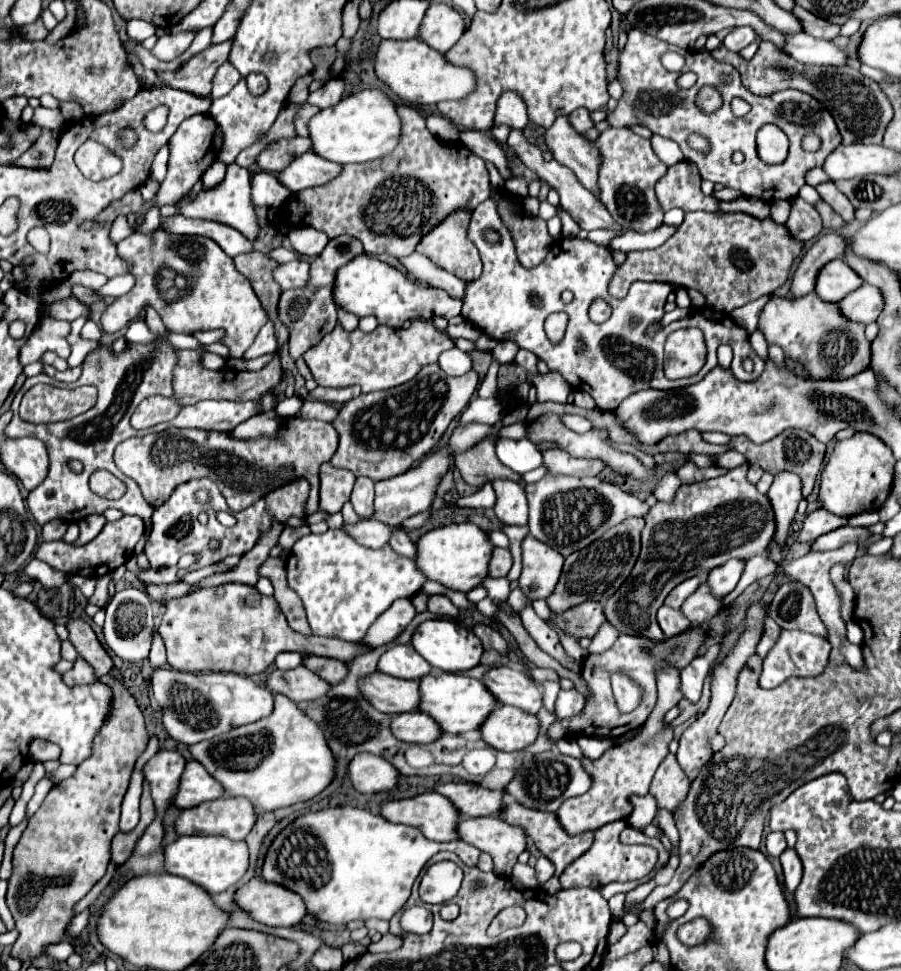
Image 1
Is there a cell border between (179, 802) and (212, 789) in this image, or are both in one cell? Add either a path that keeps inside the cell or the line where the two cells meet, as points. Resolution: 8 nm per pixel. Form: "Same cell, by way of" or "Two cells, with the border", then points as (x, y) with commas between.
Same cell, by way of (197, 796)

